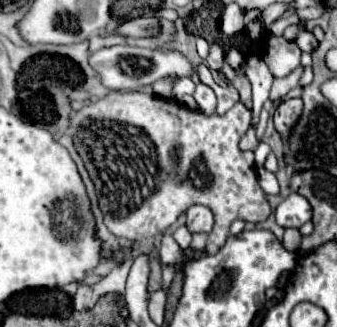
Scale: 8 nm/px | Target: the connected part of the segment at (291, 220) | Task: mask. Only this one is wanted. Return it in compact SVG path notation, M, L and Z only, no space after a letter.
M292 192L276 208L276 222L282 228L300 228L304 222L312 220L312 208L306 198Z

